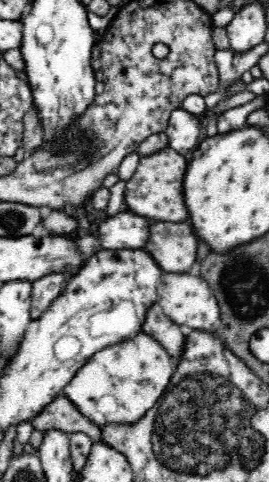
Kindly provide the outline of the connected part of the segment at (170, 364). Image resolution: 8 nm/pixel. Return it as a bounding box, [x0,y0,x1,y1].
[61,332,177,430]

